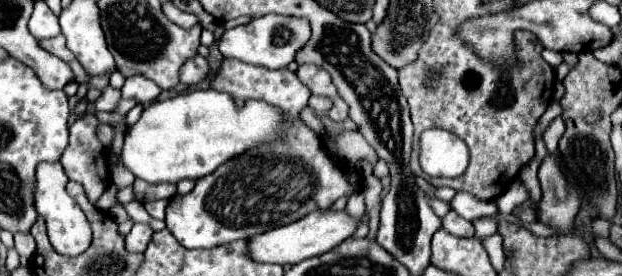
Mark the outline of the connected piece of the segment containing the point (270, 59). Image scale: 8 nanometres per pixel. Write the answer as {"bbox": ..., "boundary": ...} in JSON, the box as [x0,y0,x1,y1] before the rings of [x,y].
{"bbox":[219,16,311,70],"boundary":[[[261,16],[261,18],[253,18],[245,26],[225,30],[219,40],[219,52],[223,54],[223,58],[235,58],[253,66],[265,66],[277,70],[293,62],[295,52],[303,48],[307,36],[311,36],[309,30],[311,28],[307,20],[297,20],[291,16]]]}

